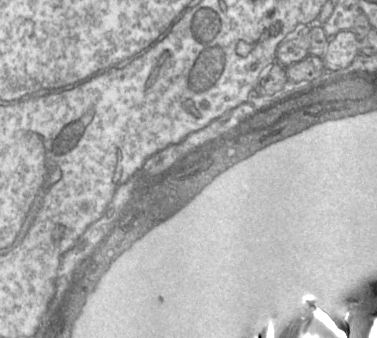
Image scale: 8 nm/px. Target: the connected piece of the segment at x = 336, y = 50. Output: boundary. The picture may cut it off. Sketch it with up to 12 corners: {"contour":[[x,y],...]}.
{"contour":[[352,30],[331,37],[324,68],[347,67],[360,53]]}

